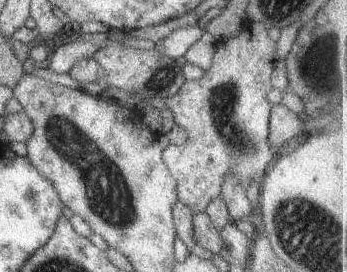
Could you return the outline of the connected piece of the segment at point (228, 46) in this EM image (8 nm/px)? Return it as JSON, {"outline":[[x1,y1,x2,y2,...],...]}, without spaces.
{"outline":[[260,22,253,23,253,28,246,28,240,30,240,36,235,38,229,38,228,40,218,41,216,43,216,51,212,62,212,67,203,73,200,79,193,82,185,82,181,85,179,92,172,97,165,98,164,102,166,108,171,110,172,119,187,133,187,140,180,145,168,144,162,149,161,157,164,160,165,166,170,170,171,176,177,181,177,192,179,200,183,201,194,214,204,212,204,210,217,198,221,198,222,194,222,182,227,174,232,173,236,179,248,184,254,180,259,182,259,178,265,174,269,167,277,158,280,151,274,149,274,146,270,143,270,112,273,104,267,99,267,93,273,88,271,86,271,74,273,74,273,68,275,68,274,62,276,61,276,42,269,37,268,28]]}

